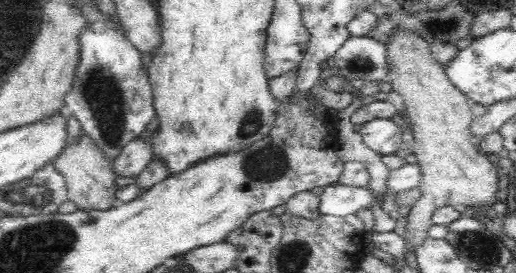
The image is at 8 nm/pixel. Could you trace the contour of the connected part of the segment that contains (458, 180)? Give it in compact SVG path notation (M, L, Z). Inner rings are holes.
M396 24L387 37L383 55L385 80L390 83L391 91L396 91L403 97L407 117L410 118L413 128L413 142L416 146L415 156L420 169L420 199L411 207L406 229L404 229L404 253L414 253L418 247L424 245L428 231L432 226L432 215L436 209L444 206L467 206L484 203L494 203L496 189L498 189L498 176L496 169L477 150L476 142L467 134L467 129L474 116L471 106L462 93L449 82L444 75L443 64L435 60L429 52L429 43L420 32L410 26Z

